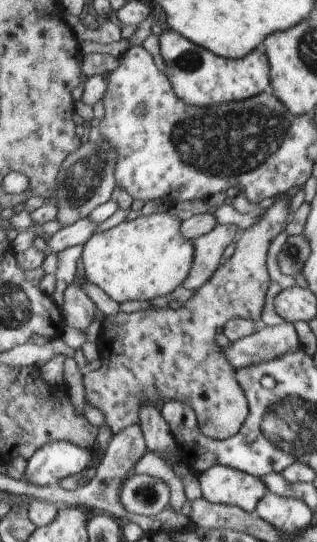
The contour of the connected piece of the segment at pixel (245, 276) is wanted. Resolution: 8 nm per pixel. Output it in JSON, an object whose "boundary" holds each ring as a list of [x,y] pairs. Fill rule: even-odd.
{"boundary":[[[280,194],[270,208],[260,211],[258,222],[243,230],[230,260],[218,267],[218,270],[212,273],[212,278],[195,290],[194,296],[183,302],[178,310],[170,307],[150,308],[130,314],[119,311],[114,316],[104,318],[101,325],[102,331],[97,339],[102,364],[95,371],[90,370],[83,375],[84,396],[90,406],[104,413],[106,426],[114,435],[132,424],[139,424],[140,406],[146,402],[155,403],[156,400],[165,402],[180,400],[192,406],[204,436],[224,440],[240,432],[244,421],[247,420],[250,407],[247,405],[247,395],[234,378],[236,369],[222,354],[222,348],[216,344],[216,336],[233,318],[250,319],[257,324],[258,320],[262,320],[262,308],[265,307],[264,296],[270,282],[270,276],[266,270],[266,252],[268,252],[270,240],[280,234],[284,228],[284,222],[288,216],[286,202],[291,201],[292,198]]]}

